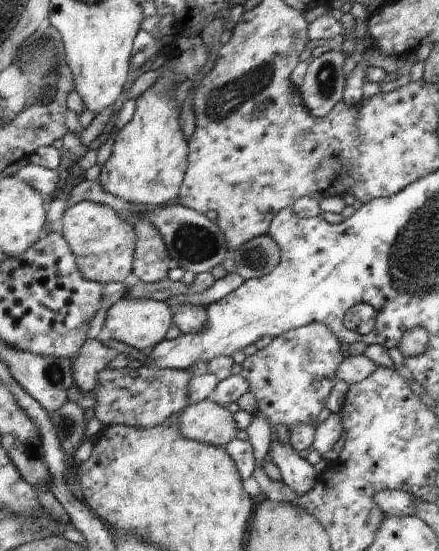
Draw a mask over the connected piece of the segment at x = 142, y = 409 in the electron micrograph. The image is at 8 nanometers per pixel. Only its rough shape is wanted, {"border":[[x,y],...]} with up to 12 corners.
{"border":[[104,369],[103,428],[158,427],[190,406],[192,370]]}

